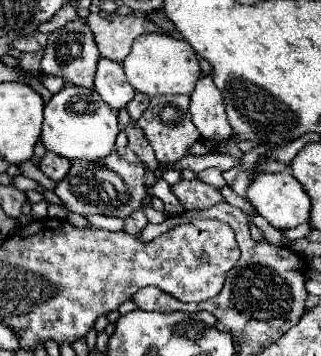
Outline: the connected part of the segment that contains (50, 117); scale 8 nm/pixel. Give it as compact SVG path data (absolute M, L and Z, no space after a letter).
M67 84L59 94L55 94L45 104L41 142L49 152L55 152L61 158L67 158L71 162L103 160L113 152L117 134L119 134L117 114L103 102L97 90Z

